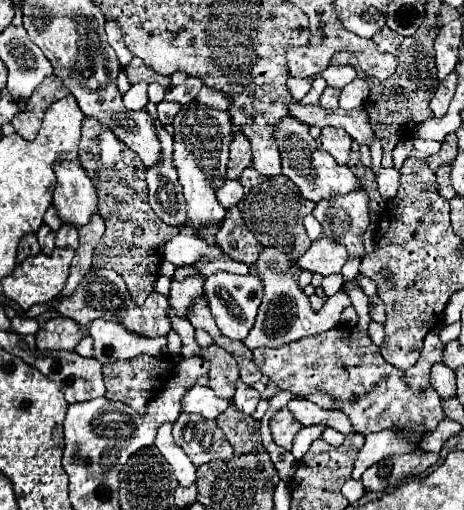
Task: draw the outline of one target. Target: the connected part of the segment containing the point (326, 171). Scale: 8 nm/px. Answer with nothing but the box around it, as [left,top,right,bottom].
[272,116,360,202]

